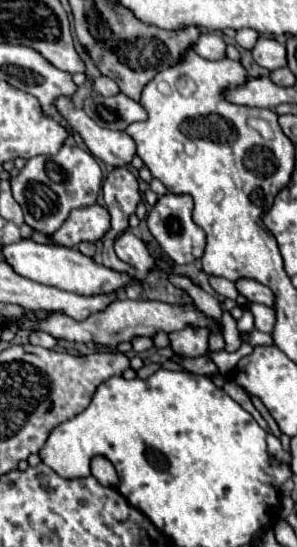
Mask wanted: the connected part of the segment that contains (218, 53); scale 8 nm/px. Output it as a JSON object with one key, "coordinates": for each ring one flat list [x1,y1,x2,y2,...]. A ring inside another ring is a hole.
{"coordinates":[[203,33,199,37,199,41,195,43,195,53,201,55,203,59,209,59,209,61,219,61,223,59,223,39,219,35,213,35,213,33]]}

